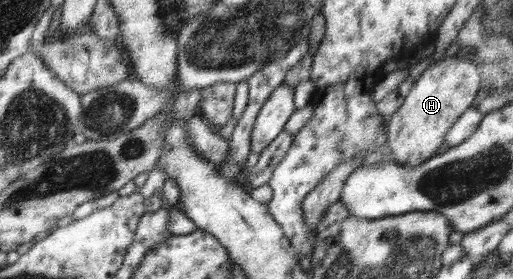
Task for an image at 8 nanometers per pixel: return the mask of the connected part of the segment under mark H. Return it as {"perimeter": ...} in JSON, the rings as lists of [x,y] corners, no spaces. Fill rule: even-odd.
{"perimeter":[[[445,58],[429,66],[414,80],[403,104],[388,118],[387,145],[391,149],[392,161],[399,165],[421,165],[437,153],[445,136],[464,111],[472,108],[479,93],[481,76],[477,63],[465,58]]]}

